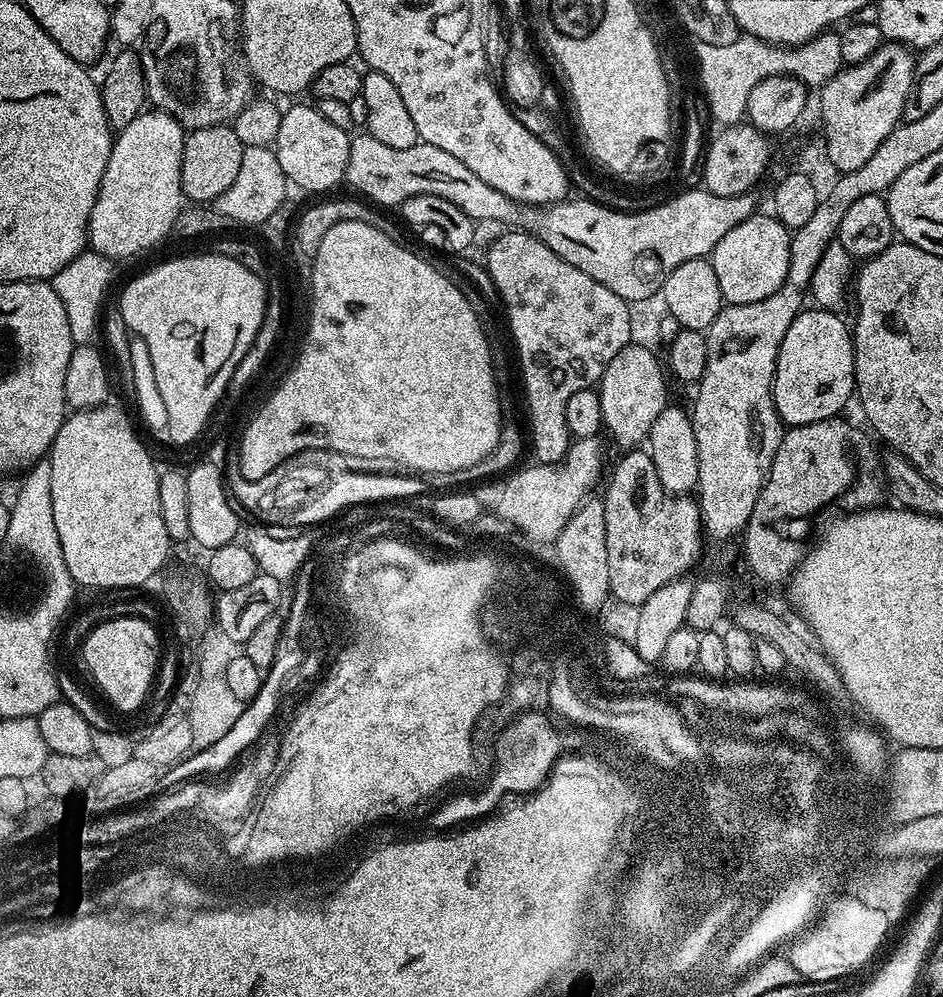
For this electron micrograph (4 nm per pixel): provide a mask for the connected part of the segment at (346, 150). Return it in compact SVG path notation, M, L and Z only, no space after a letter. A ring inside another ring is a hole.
M311 103L296 104L293 108L284 108L278 126L278 138L274 145L274 151L278 158L278 166L282 166L282 174L287 178L289 185L305 188L308 192L320 192L316 194L328 194L336 183L346 177L346 166L350 158L349 133L338 130L331 122L322 118L322 114Z

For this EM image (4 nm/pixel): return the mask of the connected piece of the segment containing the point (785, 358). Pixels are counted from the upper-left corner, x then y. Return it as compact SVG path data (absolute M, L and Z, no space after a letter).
M812 306L790 322L778 350L772 401L785 425L797 428L839 417L856 391L856 359L849 325L835 311Z

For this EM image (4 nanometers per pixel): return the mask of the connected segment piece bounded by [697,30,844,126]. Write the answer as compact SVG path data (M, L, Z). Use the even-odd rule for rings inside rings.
M825 30L813 40L807 40L806 43L795 46L771 44L765 40L759 40L757 36L740 34L729 45L700 43L697 45L697 56L700 84L704 87L705 98L708 99L708 108L712 111L713 118L720 123L720 126L731 126L741 123L745 119L747 98L750 95L750 90L753 90L754 86L764 79L768 79L771 76L792 76L794 79L800 80L809 89L816 90L823 86L827 80L834 78L834 74L840 71L844 64L840 32L836 30Z

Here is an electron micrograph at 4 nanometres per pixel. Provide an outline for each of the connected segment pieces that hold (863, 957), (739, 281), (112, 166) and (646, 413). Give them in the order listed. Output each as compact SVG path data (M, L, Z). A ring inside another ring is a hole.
M853 898L836 900L819 913L818 919L803 935L791 941L792 949L787 950L786 957L805 981L836 980L858 971L863 964L867 965L873 959L868 952L874 957L877 955L872 944L883 945L888 929L890 923L878 910Z
M753 214L746 222L738 222L711 254L714 275L718 277L718 290L722 290L728 304L749 304L770 298L788 276L792 232L775 215Z
M145 110L130 126L115 133L110 158L102 174L98 198L88 219L88 244L91 251L119 262L123 256L136 256L147 248L152 248L164 235L171 233L175 219L182 211L186 197L180 188L182 174L182 150L186 130L170 114L159 110Z
M630 342L610 360L599 378L597 392L604 428L610 430L622 450L639 447L647 439L658 414L668 406L667 375L655 354L651 348Z

